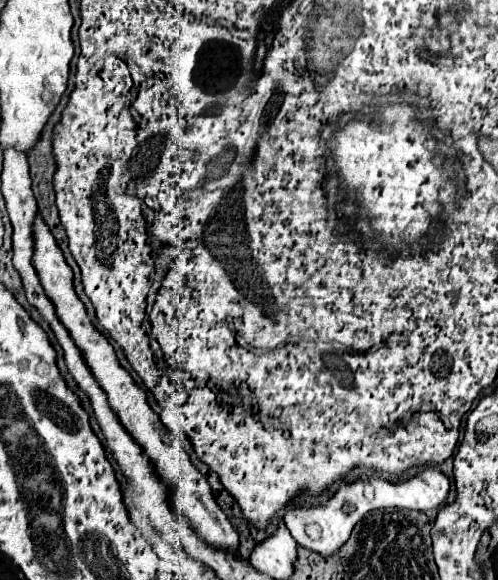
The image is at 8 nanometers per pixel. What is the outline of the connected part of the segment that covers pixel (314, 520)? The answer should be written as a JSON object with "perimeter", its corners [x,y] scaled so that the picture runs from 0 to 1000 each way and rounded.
{"perimeter":[[[853,807],[841,821],[817,828],[817,831],[801,831],[801,834],[785,834],[769,824],[737,824],[737,828],[721,828],[713,834],[693,834],[685,838],[661,862],[653,872],[637,872],[637,876],[580,876],[572,886],[572,907],[584,917],[584,924],[592,928],[592,934],[608,945],[620,945],[629,952],[641,952],[645,959],[661,962],[661,955],[673,955],[705,924],[705,914],[713,910],[713,903],[741,883],[741,879],[757,879],[757,876],[817,876],[817,879],[841,879],[841,883],[857,883],[869,876],[882,876],[898,866],[906,845],[906,831],[902,824],[882,814],[878,807]]]}

